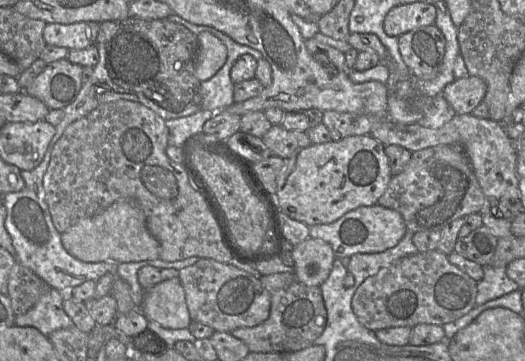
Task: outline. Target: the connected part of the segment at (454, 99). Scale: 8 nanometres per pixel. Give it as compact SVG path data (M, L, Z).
M469 75L447 84L442 95L456 114L472 114L483 101L486 90L487 85L482 78Z

